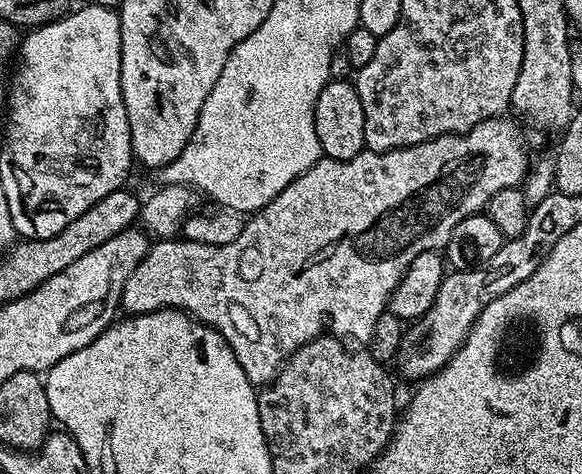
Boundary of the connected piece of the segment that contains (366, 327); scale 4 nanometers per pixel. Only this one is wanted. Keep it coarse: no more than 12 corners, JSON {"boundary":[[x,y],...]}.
{"boundary":[[504,116],[321,157],[238,240],[149,245],[120,297],[252,385],[371,343],[414,256],[530,169]]}

